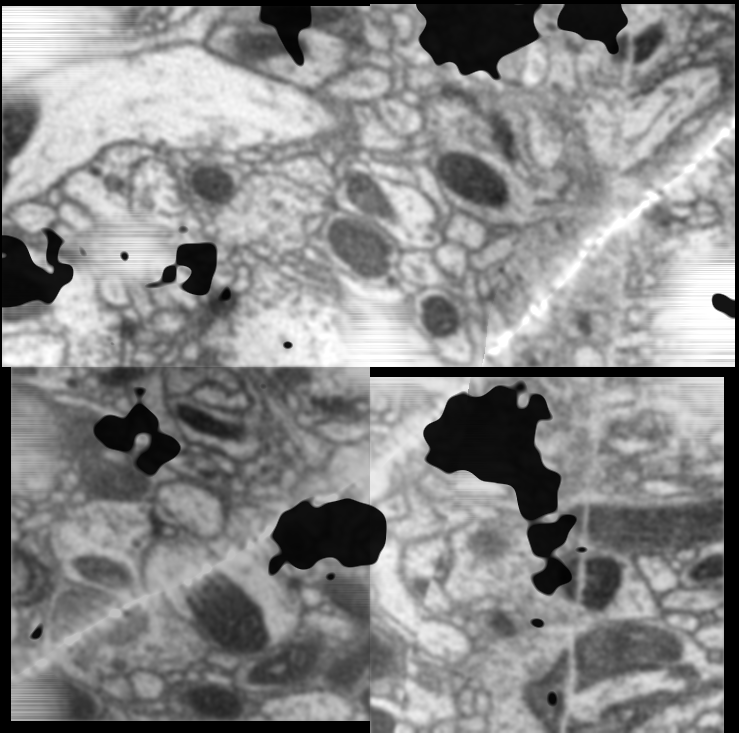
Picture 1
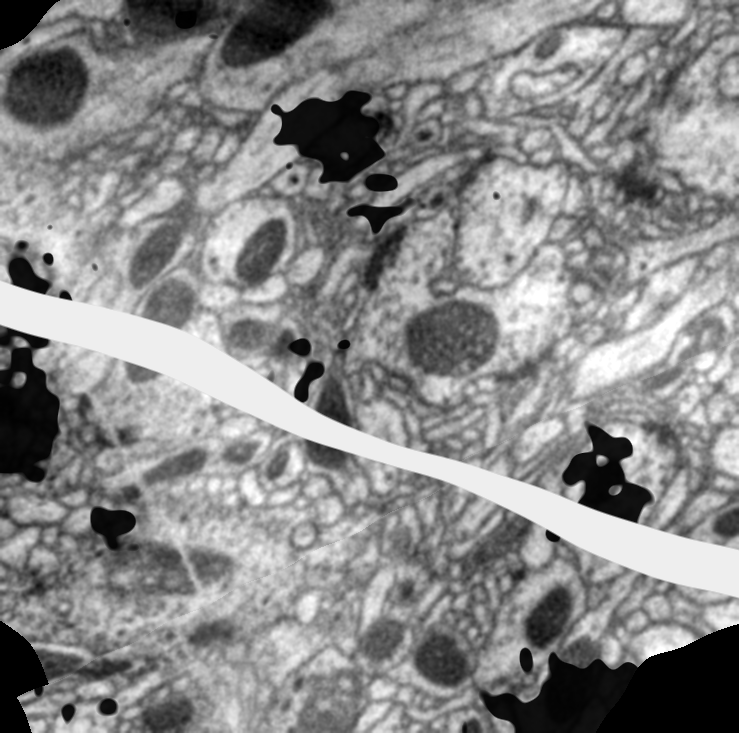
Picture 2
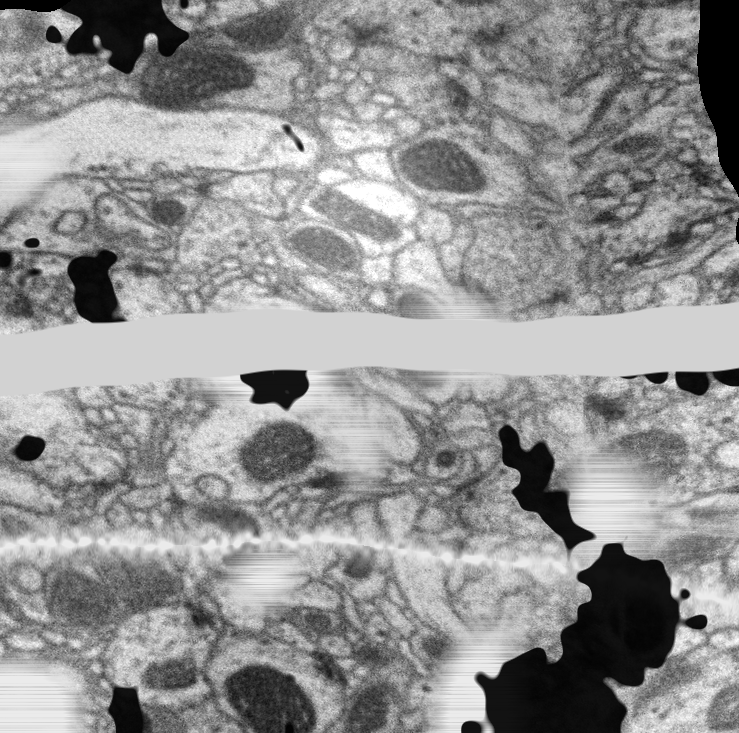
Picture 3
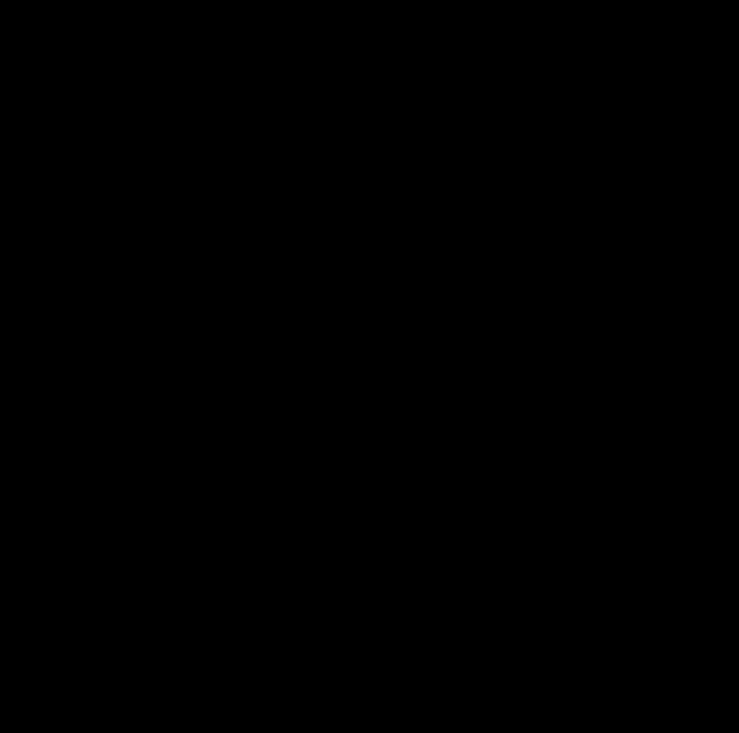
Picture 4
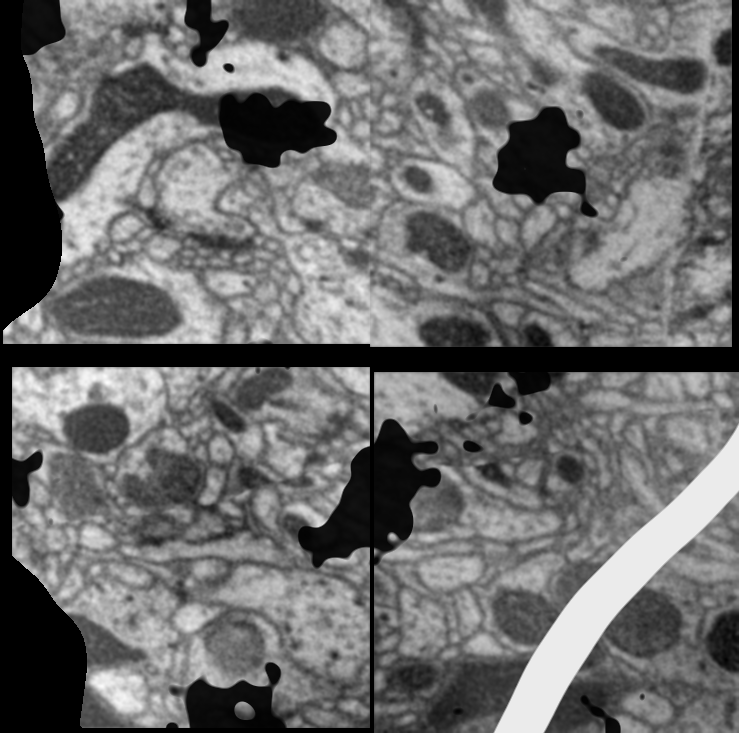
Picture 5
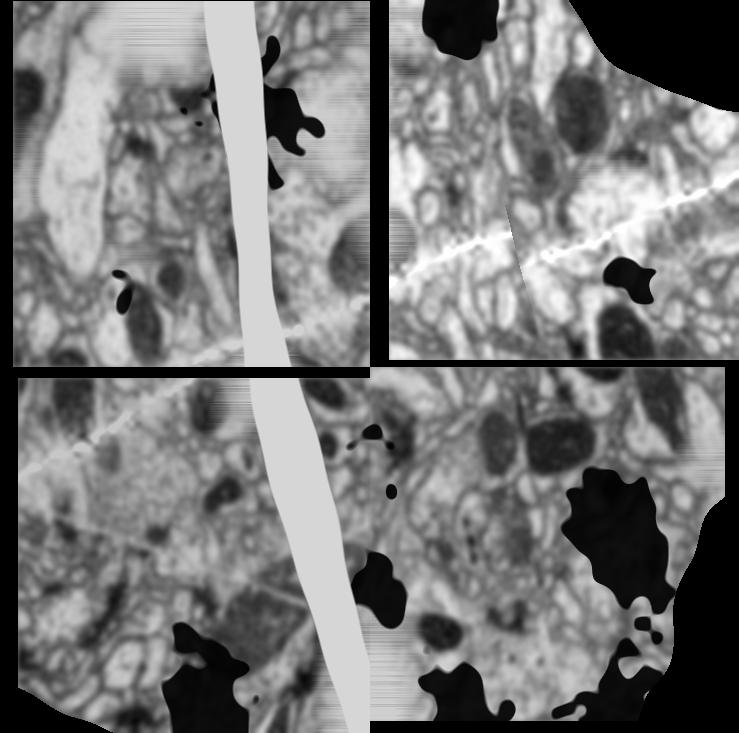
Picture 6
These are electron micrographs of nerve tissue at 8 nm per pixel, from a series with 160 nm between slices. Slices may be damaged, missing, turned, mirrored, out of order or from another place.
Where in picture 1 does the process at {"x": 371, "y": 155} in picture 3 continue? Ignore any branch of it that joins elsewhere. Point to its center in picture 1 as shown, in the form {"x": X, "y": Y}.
{"x": 427, "y": 182}

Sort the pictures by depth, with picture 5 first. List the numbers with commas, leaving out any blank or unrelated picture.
5, 1, 3, 6, 2

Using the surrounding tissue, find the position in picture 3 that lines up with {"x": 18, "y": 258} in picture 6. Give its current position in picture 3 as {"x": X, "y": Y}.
{"x": 343, "y": 98}

